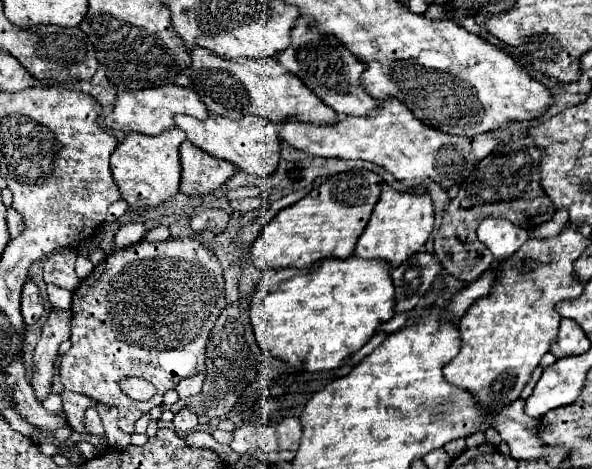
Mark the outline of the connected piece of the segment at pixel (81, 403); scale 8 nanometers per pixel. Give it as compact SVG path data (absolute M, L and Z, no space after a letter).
M62 393L62 405L64 405L64 413L66 413L66 419L70 423L70 427L76 431L76 433L88 433L86 427L84 427L84 411L86 407L92 407L94 401L90 397L82 397L78 393Z

